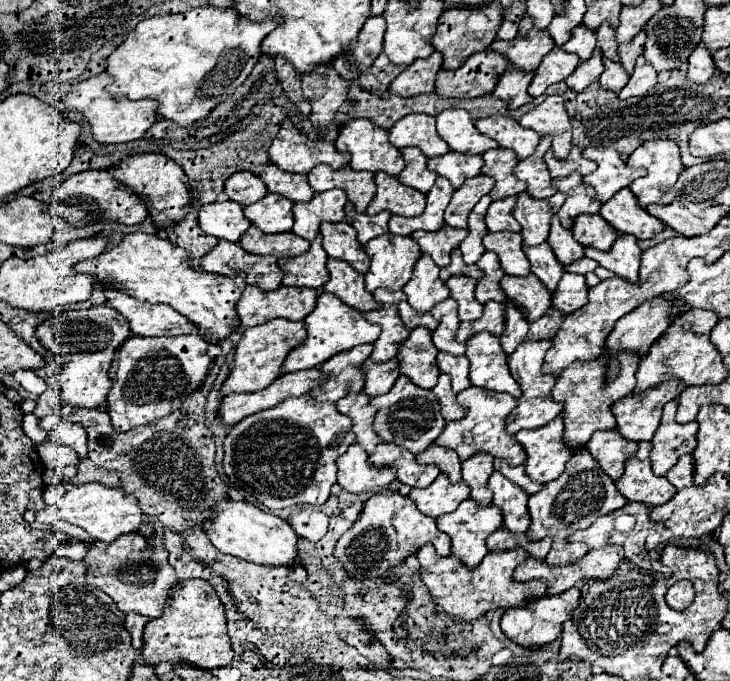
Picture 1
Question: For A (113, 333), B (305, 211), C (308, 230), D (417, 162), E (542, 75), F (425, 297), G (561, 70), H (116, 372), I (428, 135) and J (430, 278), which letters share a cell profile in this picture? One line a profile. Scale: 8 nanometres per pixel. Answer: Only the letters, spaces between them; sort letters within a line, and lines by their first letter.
A
B C
D
E G
F J
H
I

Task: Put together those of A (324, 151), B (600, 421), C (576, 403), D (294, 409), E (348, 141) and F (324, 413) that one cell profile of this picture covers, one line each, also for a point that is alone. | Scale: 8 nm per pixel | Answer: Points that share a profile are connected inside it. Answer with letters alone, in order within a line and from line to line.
A
B C
D F
E

